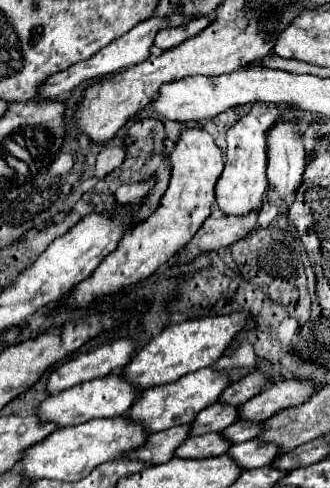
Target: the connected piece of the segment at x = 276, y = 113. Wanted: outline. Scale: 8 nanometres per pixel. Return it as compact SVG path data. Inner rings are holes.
M254 104L250 118L240 118L226 132L226 164L220 180L216 182L216 204L224 216L246 216L248 212L260 210L266 198L266 140L264 132L286 112L282 106L274 104Z

